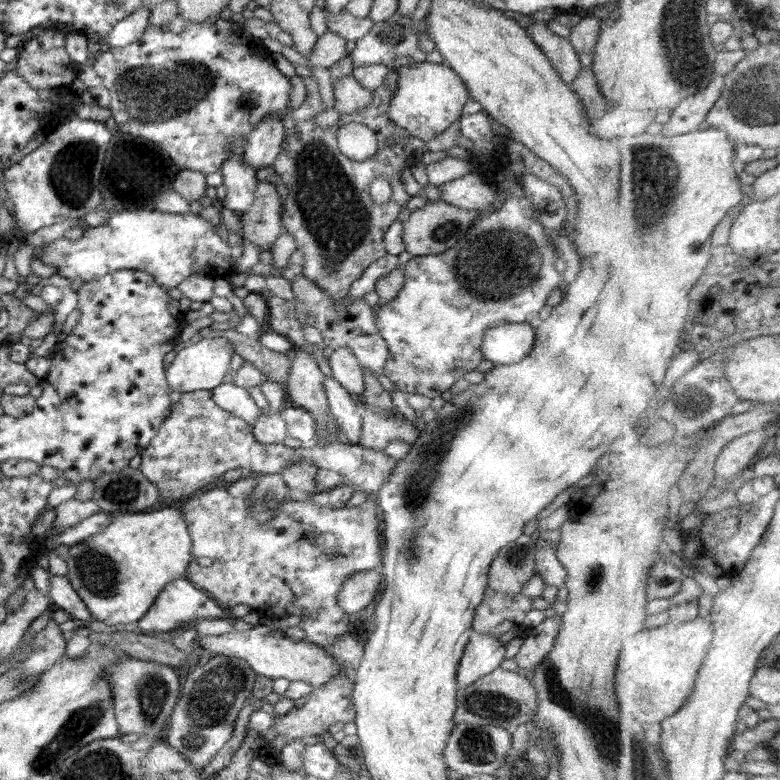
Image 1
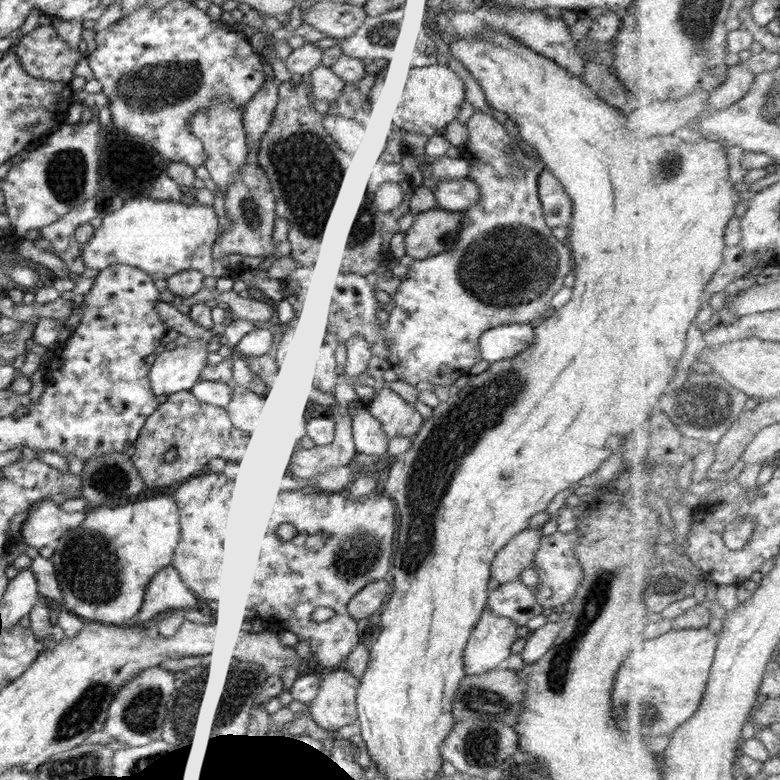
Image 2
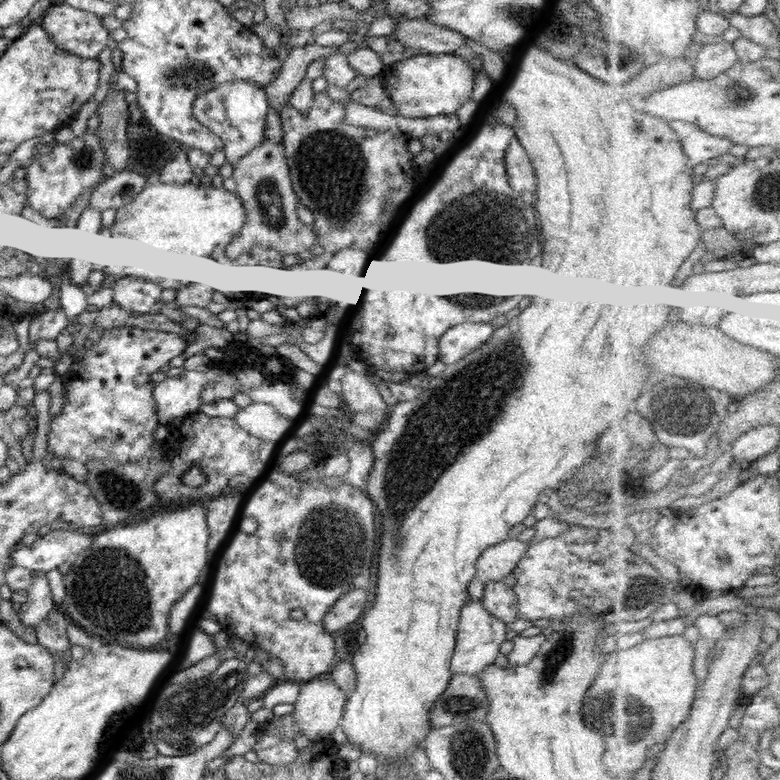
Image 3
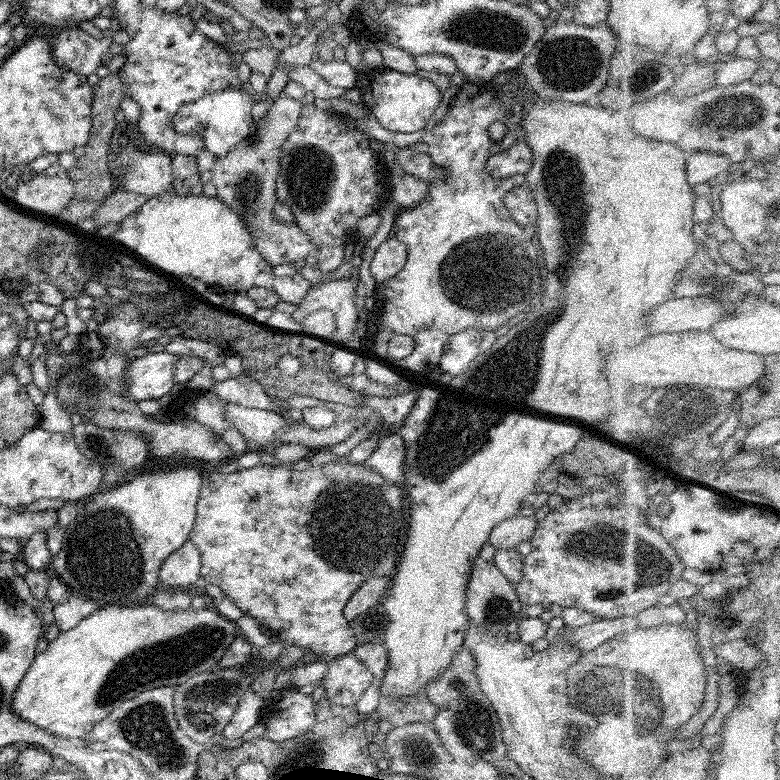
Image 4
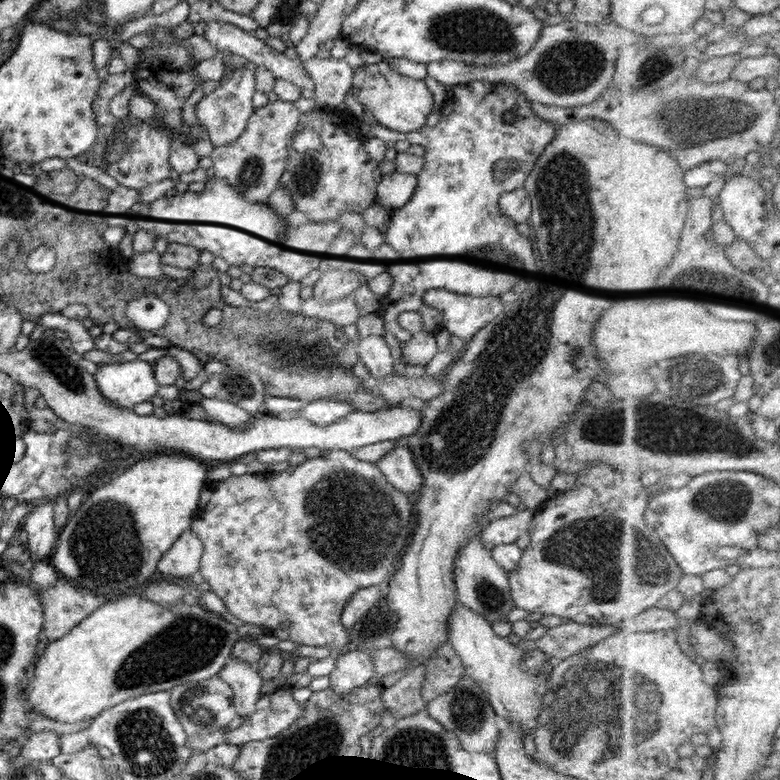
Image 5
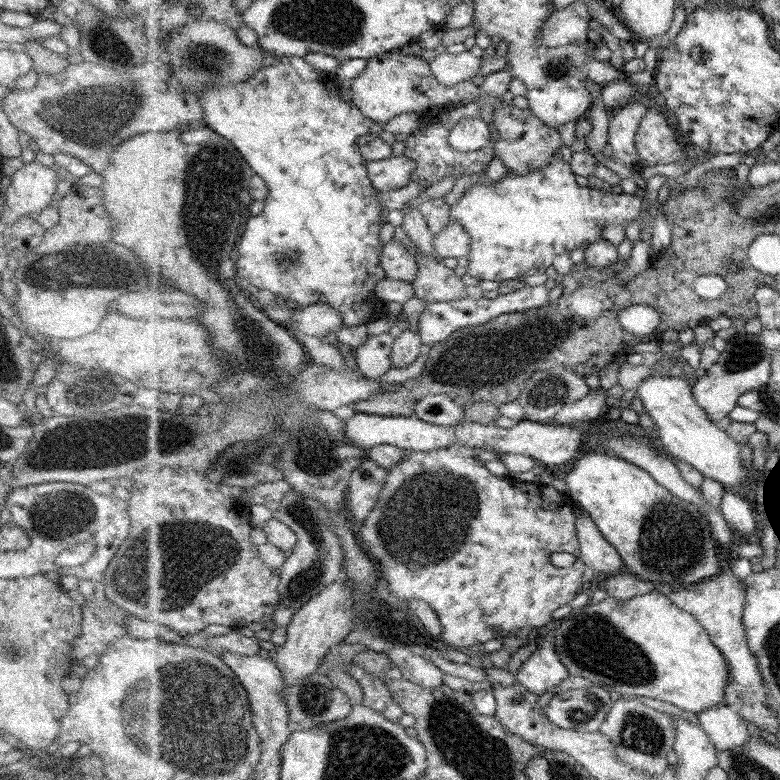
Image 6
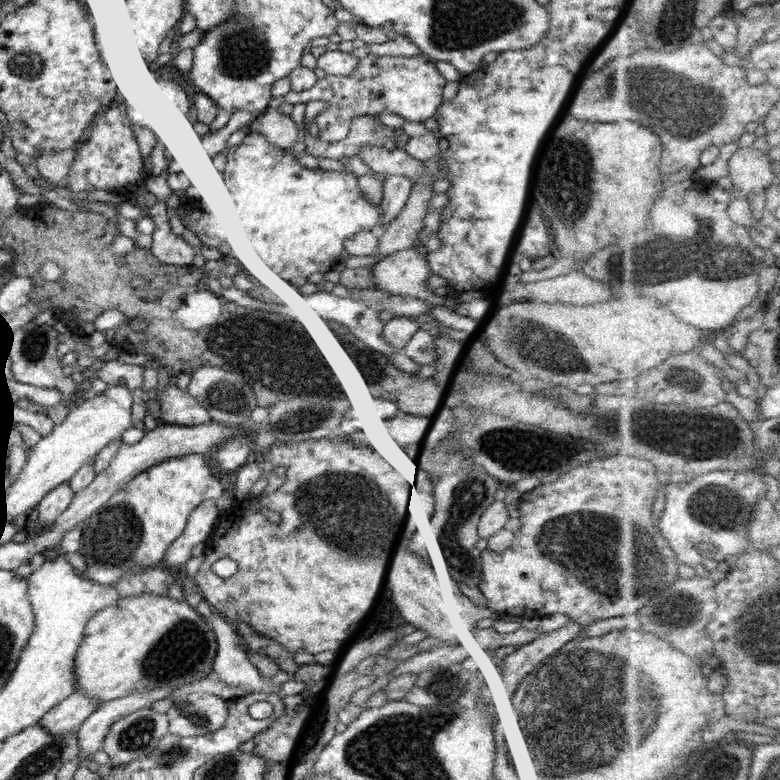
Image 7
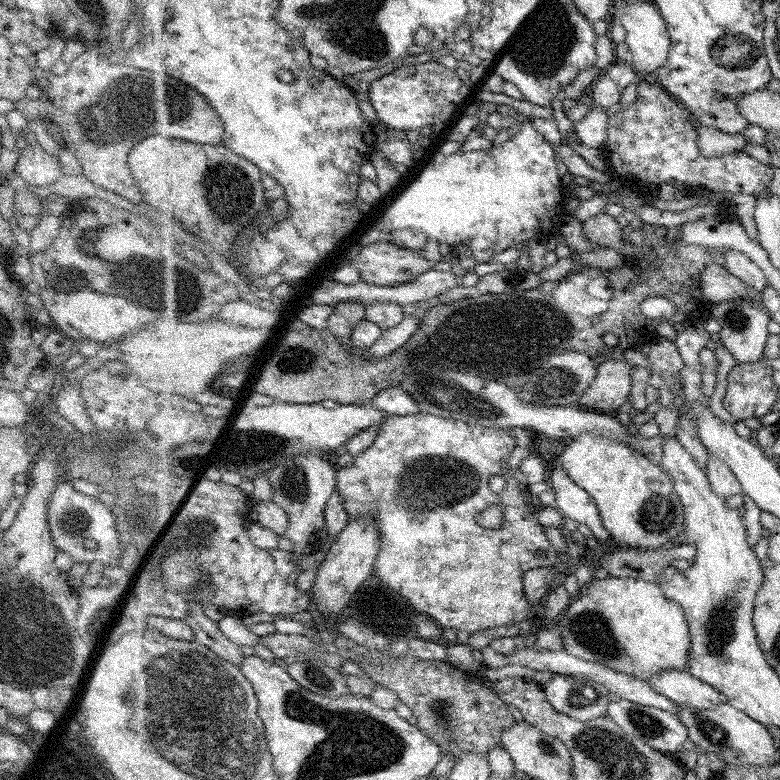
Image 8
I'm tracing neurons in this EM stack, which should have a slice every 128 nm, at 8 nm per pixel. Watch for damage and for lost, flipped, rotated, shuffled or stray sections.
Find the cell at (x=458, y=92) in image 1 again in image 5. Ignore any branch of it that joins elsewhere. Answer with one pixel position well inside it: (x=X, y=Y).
(x=404, y=105)

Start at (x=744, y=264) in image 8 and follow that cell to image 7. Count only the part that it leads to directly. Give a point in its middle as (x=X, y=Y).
(x=15, y=293)

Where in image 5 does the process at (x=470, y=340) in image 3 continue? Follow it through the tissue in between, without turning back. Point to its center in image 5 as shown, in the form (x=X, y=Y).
(x=465, y=317)

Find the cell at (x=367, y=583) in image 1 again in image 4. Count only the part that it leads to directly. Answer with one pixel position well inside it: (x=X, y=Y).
(x=370, y=594)

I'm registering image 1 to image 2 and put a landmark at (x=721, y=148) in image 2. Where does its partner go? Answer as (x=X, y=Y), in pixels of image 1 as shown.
(x=705, y=144)

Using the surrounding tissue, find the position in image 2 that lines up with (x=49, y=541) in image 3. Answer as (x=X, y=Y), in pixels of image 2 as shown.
(x=35, y=515)

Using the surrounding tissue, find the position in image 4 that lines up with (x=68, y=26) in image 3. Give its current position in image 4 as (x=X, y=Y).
(x=56, y=52)

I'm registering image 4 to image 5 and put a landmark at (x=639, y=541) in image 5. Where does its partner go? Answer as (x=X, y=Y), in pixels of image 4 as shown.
(x=641, y=540)

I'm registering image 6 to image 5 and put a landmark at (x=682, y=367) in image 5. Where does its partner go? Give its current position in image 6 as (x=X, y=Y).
(x=100, y=384)

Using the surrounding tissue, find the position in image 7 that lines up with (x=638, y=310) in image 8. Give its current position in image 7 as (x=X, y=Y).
(x=135, y=321)

